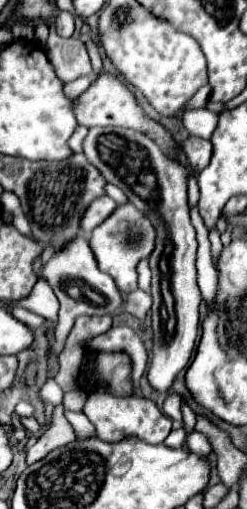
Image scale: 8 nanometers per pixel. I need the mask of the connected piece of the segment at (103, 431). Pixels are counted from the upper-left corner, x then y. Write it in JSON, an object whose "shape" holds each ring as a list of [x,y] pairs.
{"shape":[[[104,393],[90,395],[84,405],[84,415],[96,427],[96,435],[110,443],[120,441],[126,435],[136,435],[150,445],[158,445],[168,437],[168,433],[172,429],[172,419],[166,417],[156,407],[154,401],[150,401],[146,397],[138,397],[138,395],[130,395],[130,397],[114,397],[114,395],[104,395]]]}

